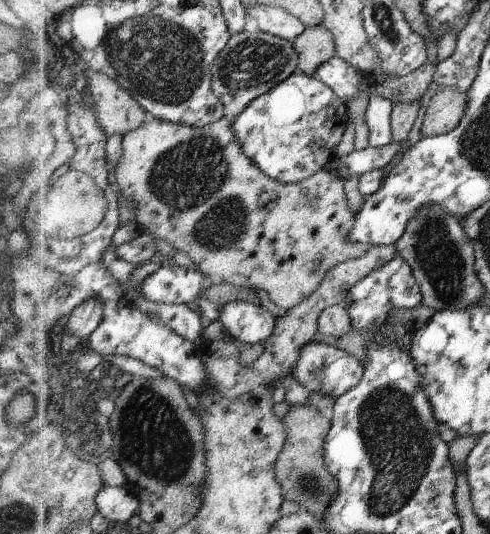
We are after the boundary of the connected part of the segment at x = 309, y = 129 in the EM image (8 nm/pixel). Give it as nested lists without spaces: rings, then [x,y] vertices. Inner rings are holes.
[[[297,71],[282,85],[257,98],[239,115],[234,120],[235,133],[246,154],[266,174],[280,182],[294,184],[316,174],[324,165],[337,158],[338,146],[349,123],[345,103],[331,87],[309,74]]]

